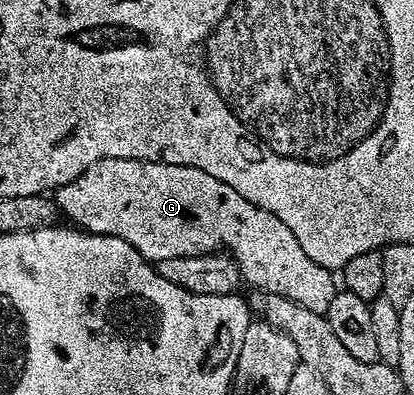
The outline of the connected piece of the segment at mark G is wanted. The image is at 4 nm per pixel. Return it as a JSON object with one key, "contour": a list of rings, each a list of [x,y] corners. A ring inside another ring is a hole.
{"contour":[[[102,158],[85,168],[85,172],[77,176],[77,180],[54,191],[53,201],[58,211],[73,218],[78,227],[92,234],[117,236],[133,244],[133,248],[137,248],[141,256],[155,264],[173,256],[226,252],[239,265],[242,281],[246,285],[248,282],[255,286],[251,288],[266,295],[285,296],[301,304],[301,308],[309,308],[309,312],[322,315],[326,315],[329,304],[333,304],[333,296],[337,293],[336,275],[321,264],[309,260],[297,236],[293,236],[293,232],[289,232],[289,228],[285,228],[285,224],[277,220],[273,212],[257,208],[257,204],[245,200],[241,192],[233,192],[229,184],[217,180],[217,176],[209,176],[209,172],[201,172],[201,168],[168,162],[142,162],[132,158]]]}

